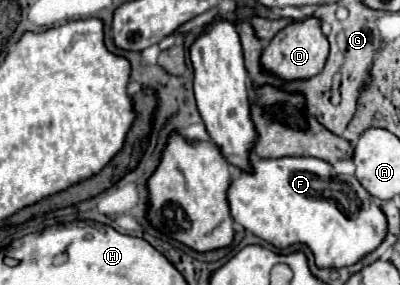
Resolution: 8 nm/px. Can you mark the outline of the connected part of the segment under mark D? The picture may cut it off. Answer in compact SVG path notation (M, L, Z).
M308 16L304 20L290 22L284 30L280 30L270 40L270 44L266 44L260 62L264 70L278 74L284 80L298 80L298 78L316 76L324 68L326 56L328 56L328 38L322 32L322 24L318 18Z

